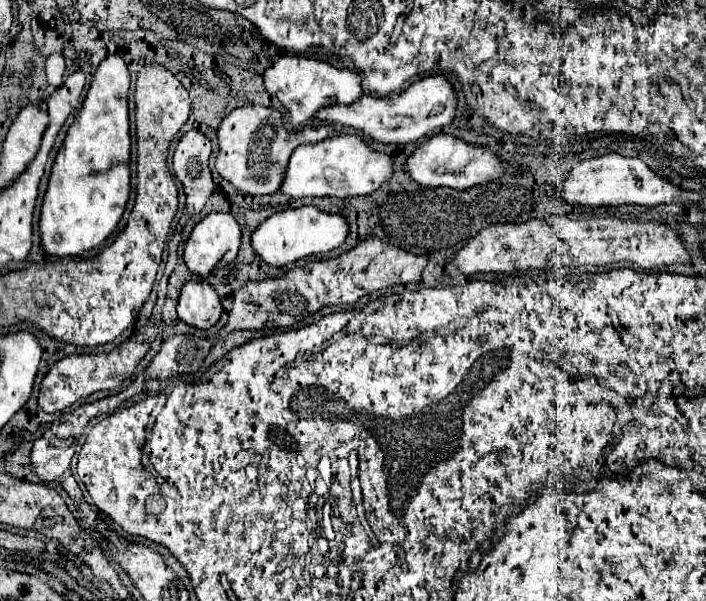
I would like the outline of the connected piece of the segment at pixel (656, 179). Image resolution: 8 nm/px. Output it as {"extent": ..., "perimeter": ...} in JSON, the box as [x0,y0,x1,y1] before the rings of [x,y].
{"extent":[560,154,682,206],"perimeter":[[[606,154],[600,158],[590,158],[578,162],[570,174],[564,178],[560,186],[560,196],[564,202],[574,206],[660,206],[670,204],[672,196],[682,196],[682,190],[672,182],[664,180],[662,176],[654,174],[642,160],[638,158],[624,158],[620,154]]]}

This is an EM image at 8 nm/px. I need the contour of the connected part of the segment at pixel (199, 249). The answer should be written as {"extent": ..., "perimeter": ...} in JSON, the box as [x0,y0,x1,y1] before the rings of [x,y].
{"extent":[184,212,240,276],"perimeter":[[[212,212],[208,214],[202,222],[198,222],[190,234],[190,238],[186,240],[184,246],[184,262],[188,266],[188,270],[192,274],[198,276],[206,276],[210,274],[216,266],[226,266],[230,262],[234,262],[238,250],[240,250],[240,226],[238,222],[230,216],[230,214],[220,214],[220,212]]]}

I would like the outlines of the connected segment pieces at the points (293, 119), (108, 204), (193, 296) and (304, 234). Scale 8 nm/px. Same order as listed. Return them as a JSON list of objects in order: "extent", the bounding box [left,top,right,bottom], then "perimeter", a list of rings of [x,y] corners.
[{"extent":[264,56,362,128],"perimeter":[[[282,56],[270,68],[264,70],[264,88],[276,96],[288,110],[288,122],[300,128],[320,108],[330,104],[352,104],[362,96],[362,80],[354,70],[338,70],[328,62],[320,62],[304,56]]]},{"extent":[40,54,130,256],"perimeter":[[[120,54],[106,56],[86,94],[86,108],[70,126],[54,160],[50,184],[42,202],[40,240],[48,256],[80,256],[100,246],[120,222],[130,194],[130,74]]]},{"extent":[178,282,222,330],"perimeter":[[[186,282],[178,298],[178,318],[188,326],[208,330],[222,314],[216,290],[208,282]]]},{"extent":[250,206,348,268],"perimeter":[[[302,206],[272,214],[270,218],[258,224],[250,240],[252,240],[252,250],[260,260],[264,260],[268,266],[284,268],[304,256],[324,254],[338,248],[346,236],[348,236],[348,224],[342,216],[326,214],[316,206]]]}]

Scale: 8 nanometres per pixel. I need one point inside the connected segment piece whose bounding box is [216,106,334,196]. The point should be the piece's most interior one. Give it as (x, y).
(254, 148)

